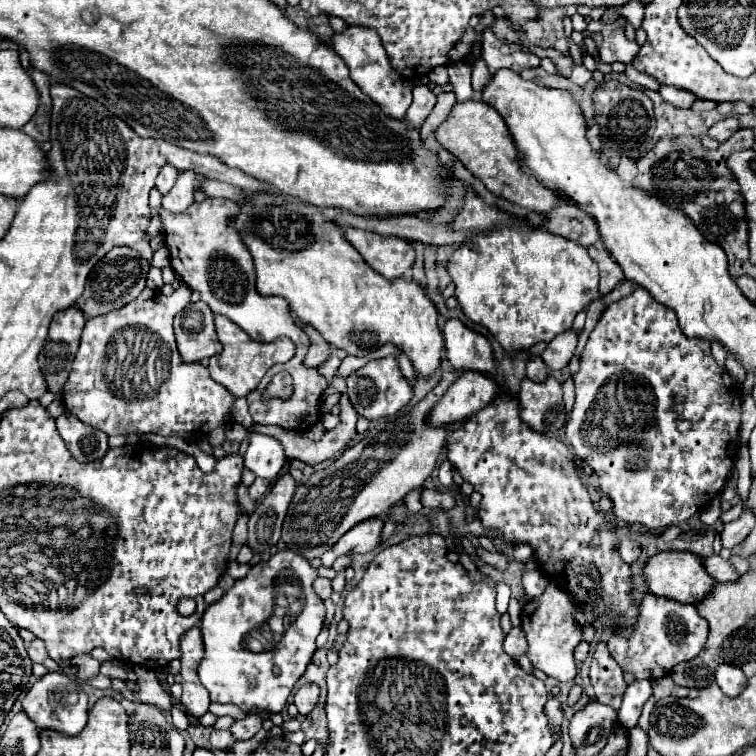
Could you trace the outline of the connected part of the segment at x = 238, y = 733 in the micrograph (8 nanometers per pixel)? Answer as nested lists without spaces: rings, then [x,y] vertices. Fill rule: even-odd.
[[[250,714],[250,716],[242,718],[242,720],[236,720],[236,722],[232,724],[230,732],[232,732],[238,740],[248,740],[248,738],[252,738],[260,728],[262,728],[262,718]]]

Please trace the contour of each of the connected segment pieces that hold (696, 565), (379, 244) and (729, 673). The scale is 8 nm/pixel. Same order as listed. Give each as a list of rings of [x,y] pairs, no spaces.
[[[666,550],[650,556],[644,564],[644,582],[654,596],[686,604],[696,604],[714,586],[714,578],[702,568],[702,560],[698,560],[698,556],[692,552],[680,552],[680,550]]]
[[[348,228],[344,238],[360,252],[364,262],[388,280],[402,278],[414,264],[414,248],[408,240],[396,236],[378,236],[366,230]]]
[[[722,664],[716,668],[716,682],[722,688],[722,692],[730,698],[738,696],[742,692],[742,688],[746,686],[746,676],[738,666],[732,664]]]

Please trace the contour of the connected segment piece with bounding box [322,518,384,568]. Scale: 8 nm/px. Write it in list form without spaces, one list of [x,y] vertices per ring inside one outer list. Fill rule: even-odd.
[[[370,518],[362,524],[356,524],[342,540],[338,540],[326,554],[322,554],[322,566],[330,568],[332,562],[342,554],[357,554],[372,552],[382,544],[382,530],[384,520],[382,518]]]

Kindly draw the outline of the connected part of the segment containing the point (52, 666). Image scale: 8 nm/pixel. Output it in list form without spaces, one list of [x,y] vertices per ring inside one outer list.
[[[36,638],[34,642],[26,644],[26,650],[28,650],[28,656],[30,656],[30,660],[32,660],[32,662],[38,662],[38,664],[46,666],[50,672],[60,670],[60,666],[58,666],[54,660],[50,660],[50,656],[46,654],[46,648],[44,648],[42,640],[38,640],[38,638]]]

